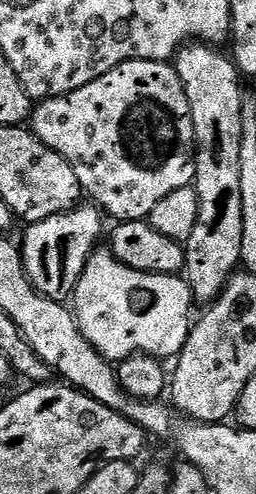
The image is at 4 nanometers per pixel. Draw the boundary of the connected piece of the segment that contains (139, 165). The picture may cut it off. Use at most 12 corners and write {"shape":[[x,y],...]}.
{"shape":[[167,62],[45,98],[30,129],[117,223],[196,180]]}

